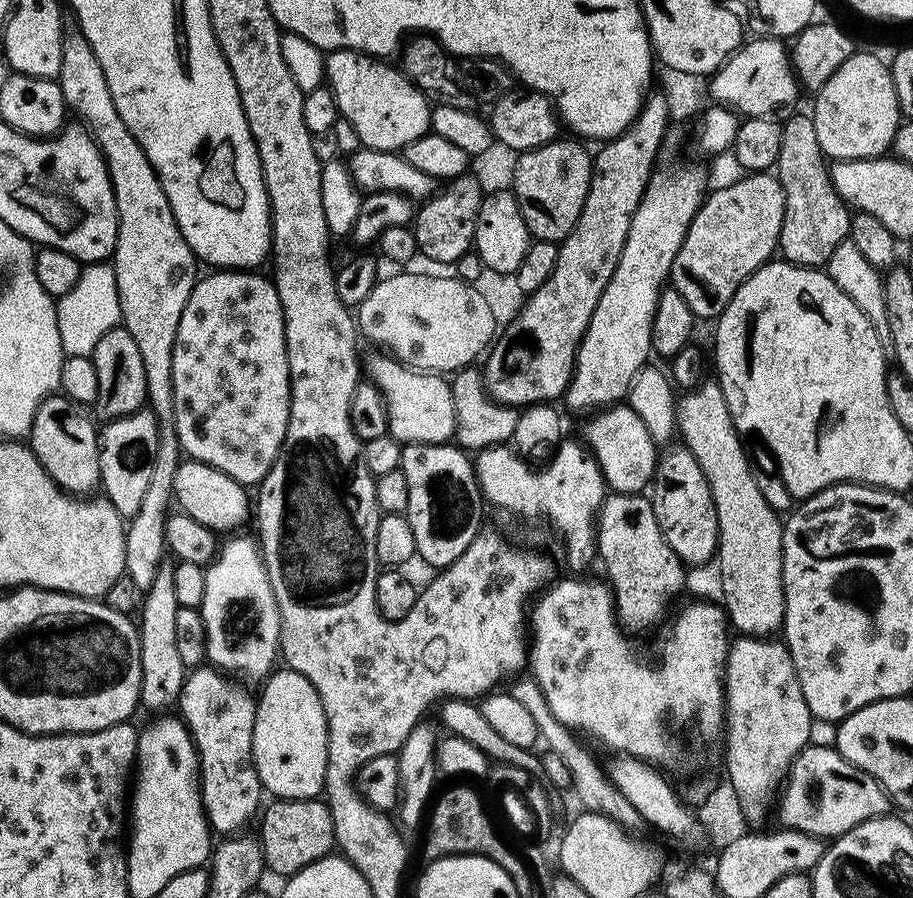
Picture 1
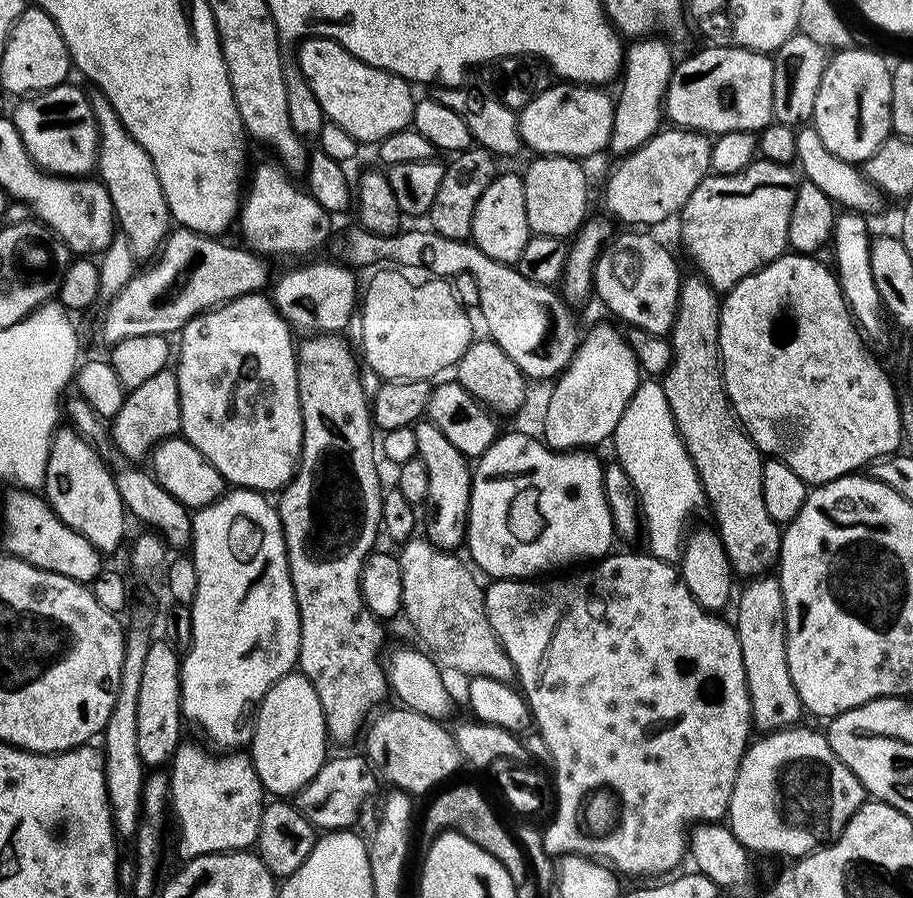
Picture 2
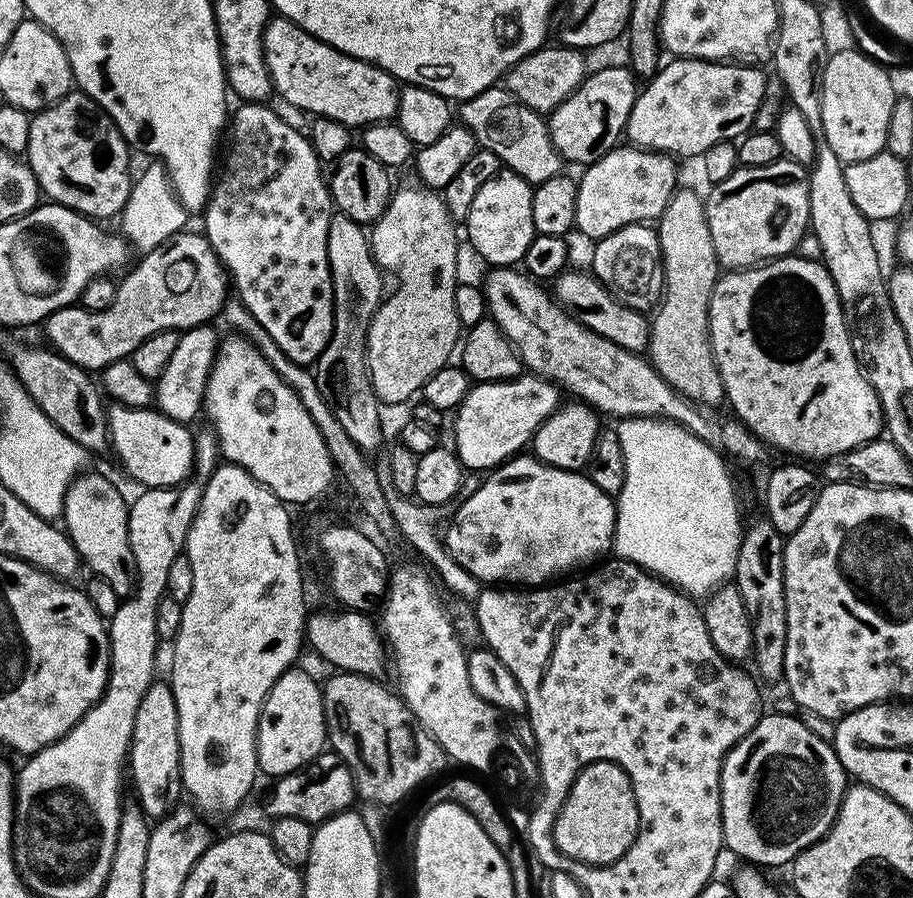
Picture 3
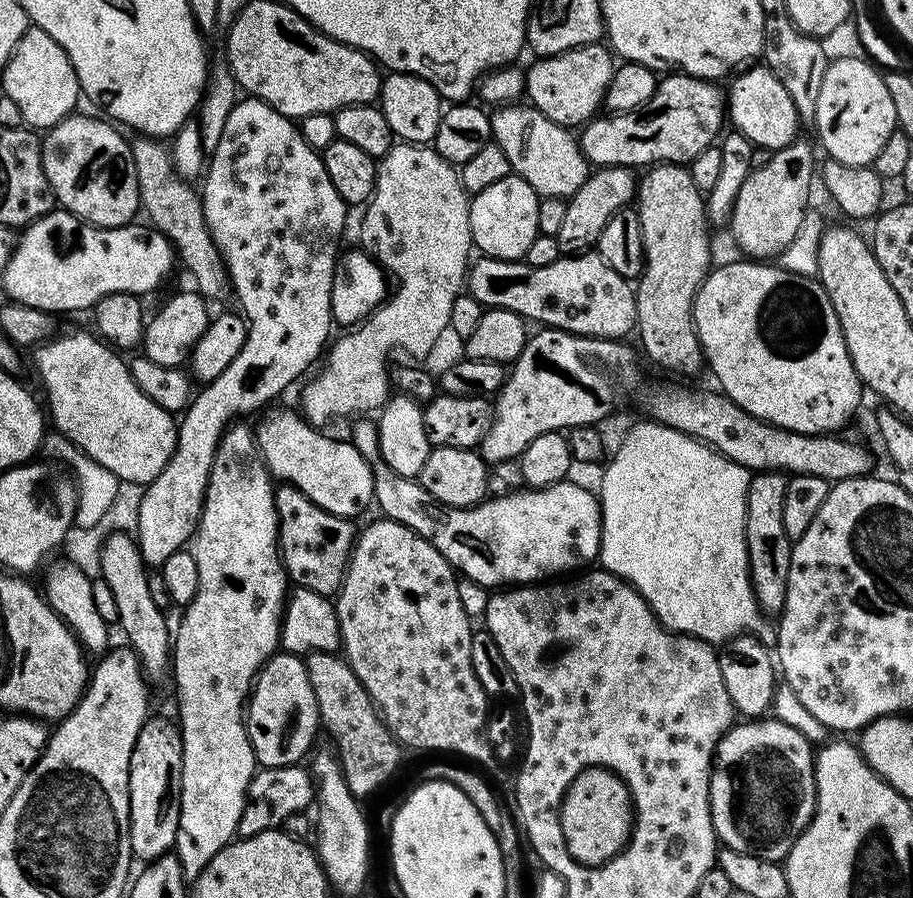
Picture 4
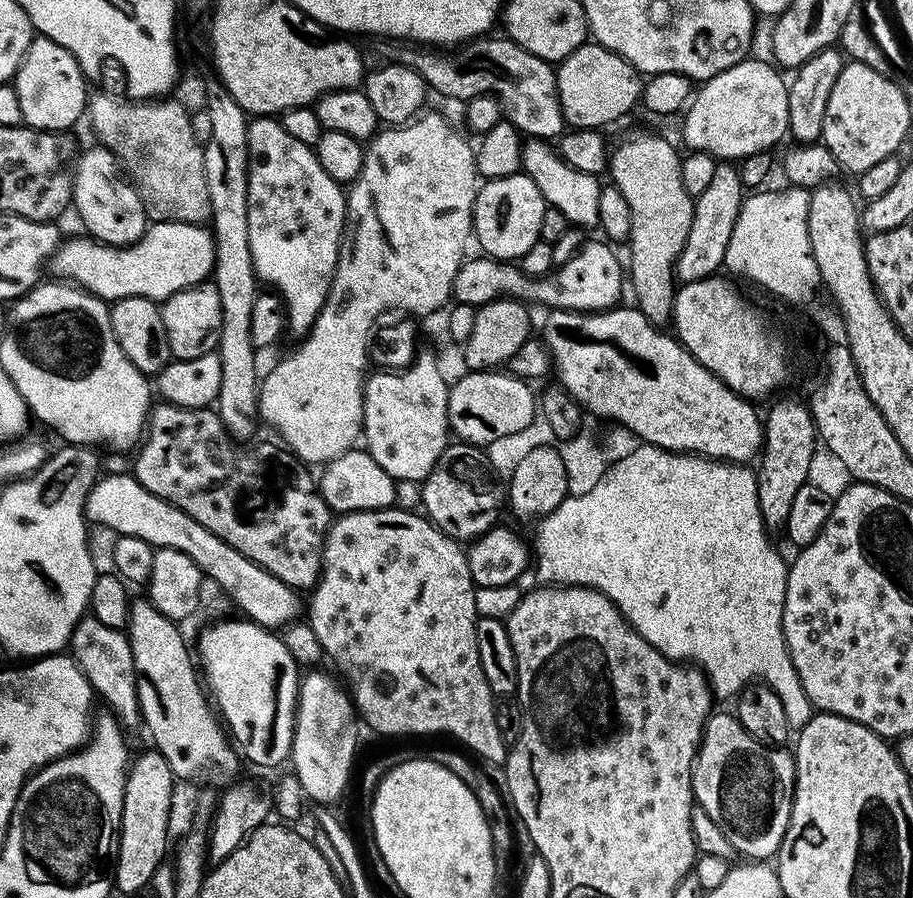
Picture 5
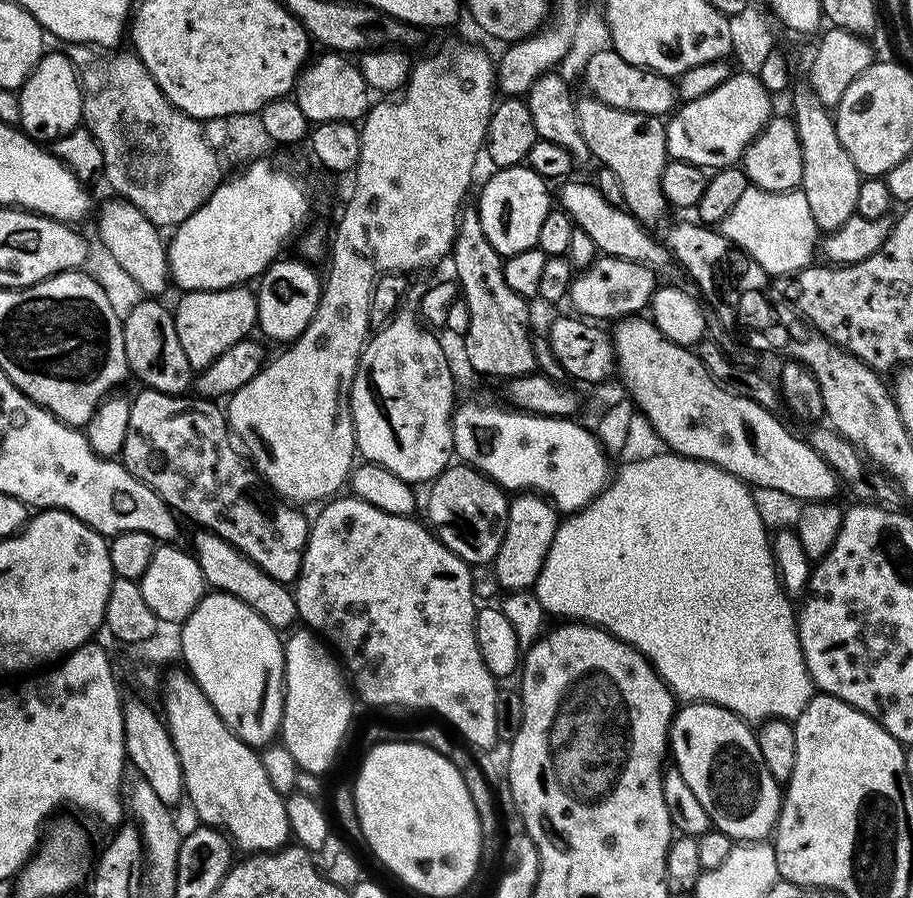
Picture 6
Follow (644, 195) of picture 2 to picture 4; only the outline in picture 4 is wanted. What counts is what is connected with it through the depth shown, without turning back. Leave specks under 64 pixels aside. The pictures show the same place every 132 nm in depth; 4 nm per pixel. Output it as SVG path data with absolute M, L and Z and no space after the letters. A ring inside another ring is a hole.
M618 166L593 171L583 186L569 197L565 220L555 236L561 253L572 254L593 247L611 217L633 201L637 188L638 184L631 169Z

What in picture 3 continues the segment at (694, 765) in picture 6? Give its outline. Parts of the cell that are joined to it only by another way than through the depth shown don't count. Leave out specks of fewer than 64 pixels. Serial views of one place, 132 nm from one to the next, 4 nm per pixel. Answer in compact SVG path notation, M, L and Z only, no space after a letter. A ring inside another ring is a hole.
M761 715L754 730L750 730L750 734L724 757L720 775L724 848L752 864L791 865L801 852L811 844L817 844L831 830L849 787L850 777L836 749L829 741L818 738L818 734L806 730L803 719Z

